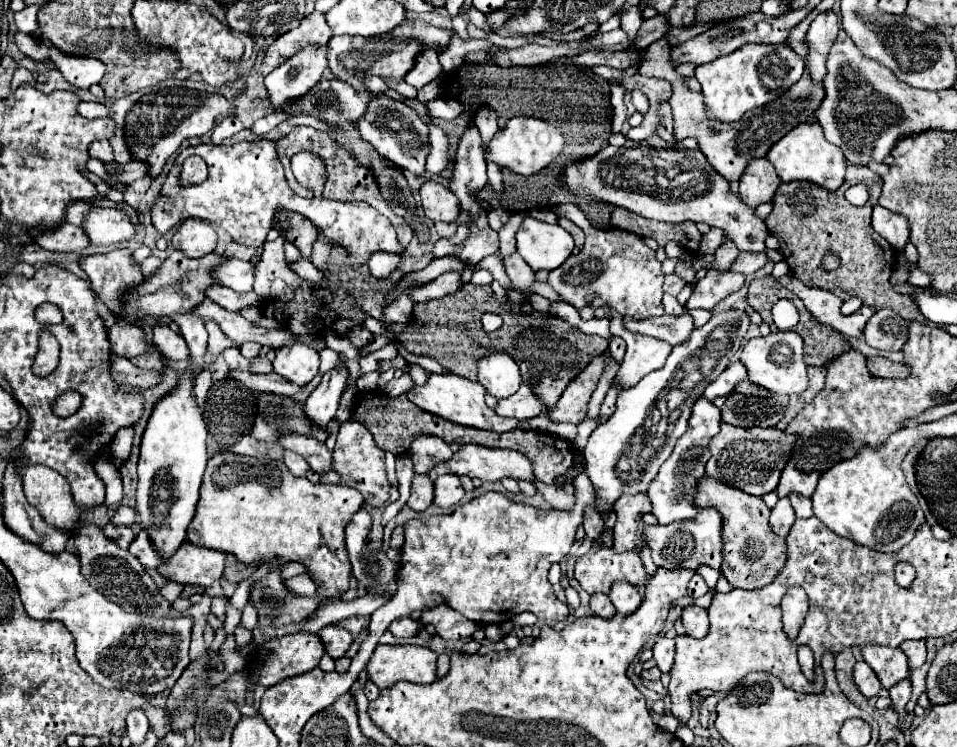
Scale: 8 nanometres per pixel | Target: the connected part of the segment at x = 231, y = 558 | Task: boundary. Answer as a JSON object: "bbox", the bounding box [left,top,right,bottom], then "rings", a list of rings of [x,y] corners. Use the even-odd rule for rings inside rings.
{"bbox":[222,553,257,584],"rings":[[[227,553],[222,578],[239,584],[240,582],[249,578],[256,571],[256,569],[257,567],[255,567],[255,565],[243,565],[237,561],[237,558],[234,555]]]}

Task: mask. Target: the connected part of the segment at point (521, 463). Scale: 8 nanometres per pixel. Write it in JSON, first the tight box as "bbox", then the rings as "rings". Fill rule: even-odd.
{"bbox":[447,445,535,483],"rings":[[[461,445],[461,449],[455,453],[451,461],[447,461],[455,475],[467,475],[477,477],[481,481],[501,481],[503,477],[511,479],[523,479],[529,483],[535,483],[531,461],[511,449],[483,449],[481,445]]]}

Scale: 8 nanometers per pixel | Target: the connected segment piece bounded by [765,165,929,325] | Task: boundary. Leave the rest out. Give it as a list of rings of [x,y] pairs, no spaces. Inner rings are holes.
[[[847,165],[845,181],[833,193],[809,181],[781,183],[773,197],[773,211],[769,213],[769,217],[765,217],[765,225],[769,233],[779,239],[785,261],[801,283],[827,289],[843,301],[847,301],[849,297],[859,297],[863,305],[869,305],[875,311],[893,309],[907,321],[929,325],[919,309],[915,309],[911,297],[895,293],[889,283],[891,271],[897,265],[897,251],[891,249],[891,245],[887,245],[887,241],[879,237],[871,227],[871,209],[877,205],[881,185],[883,177],[861,165]],[[855,183],[865,183],[869,187],[869,201],[863,207],[851,205],[843,195],[845,189]],[[827,253],[837,255],[841,261],[835,271],[823,269],[823,257]]]

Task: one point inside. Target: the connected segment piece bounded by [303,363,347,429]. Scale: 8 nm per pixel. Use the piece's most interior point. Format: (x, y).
(320, 407)

